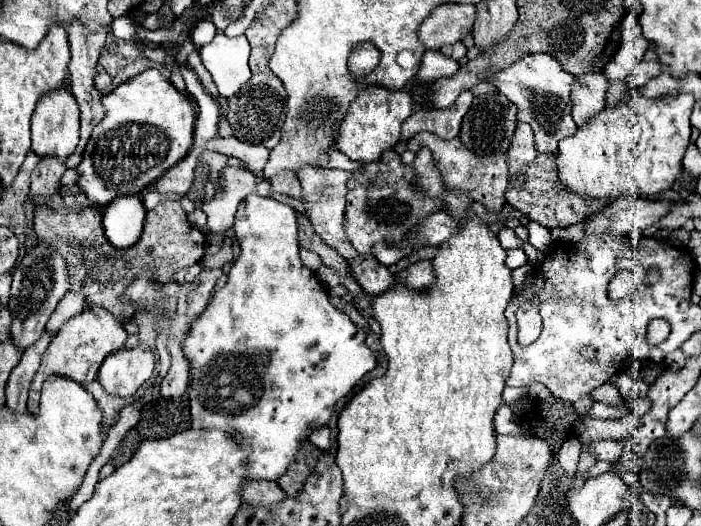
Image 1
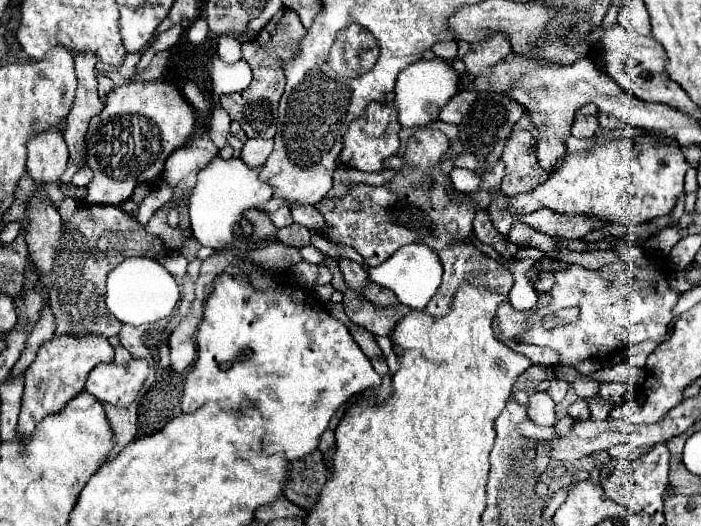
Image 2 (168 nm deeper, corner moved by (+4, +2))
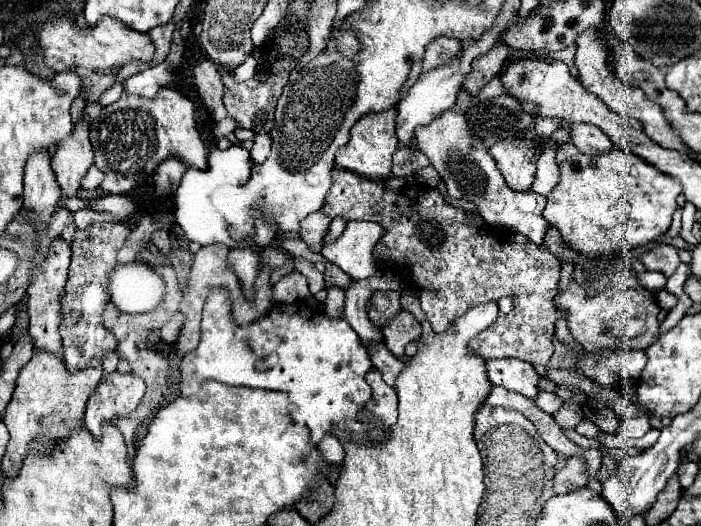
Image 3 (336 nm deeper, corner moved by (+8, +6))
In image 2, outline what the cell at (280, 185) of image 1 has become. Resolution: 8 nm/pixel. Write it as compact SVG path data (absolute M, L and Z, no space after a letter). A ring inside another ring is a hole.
M291 206L293 220L305 228L309 228L311 234L321 234L323 230L323 216L315 206Z

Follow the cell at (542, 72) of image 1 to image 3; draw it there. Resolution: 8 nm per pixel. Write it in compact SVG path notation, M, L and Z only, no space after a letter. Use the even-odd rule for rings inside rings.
M543 146L543 152L537 160L537 174L535 174L537 178L535 178L531 190L541 196L547 196L547 192L551 192L559 180L559 168L555 162L555 154L557 154L555 148Z

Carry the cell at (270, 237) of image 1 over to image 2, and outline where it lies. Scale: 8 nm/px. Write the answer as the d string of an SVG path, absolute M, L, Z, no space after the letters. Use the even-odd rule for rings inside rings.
M221 274L205 304L203 322L197 332L197 346L197 362L185 378L183 412L195 412L209 400L209 396L219 392L231 398L251 398L257 406L257 416L261 418L259 434L263 434L265 454L285 454L287 460L297 460L313 452L335 410L351 396L381 386L381 376L361 352L347 326L327 314L309 298L309 294L293 284L285 284L279 290L255 290L251 284L245 284L231 274ZM247 348L253 352L243 356L241 352Z

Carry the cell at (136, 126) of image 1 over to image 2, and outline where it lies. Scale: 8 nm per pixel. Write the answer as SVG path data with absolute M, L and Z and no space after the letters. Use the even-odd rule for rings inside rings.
M131 80L119 88L115 88L105 102L101 114L97 114L87 130L87 166L95 172L95 178L87 186L87 202L89 204L115 204L119 206L127 198L131 198L133 190L145 182L155 180L163 172L163 164L171 152L185 146L195 128L195 110L193 106L179 94L173 84L167 82L145 82Z

